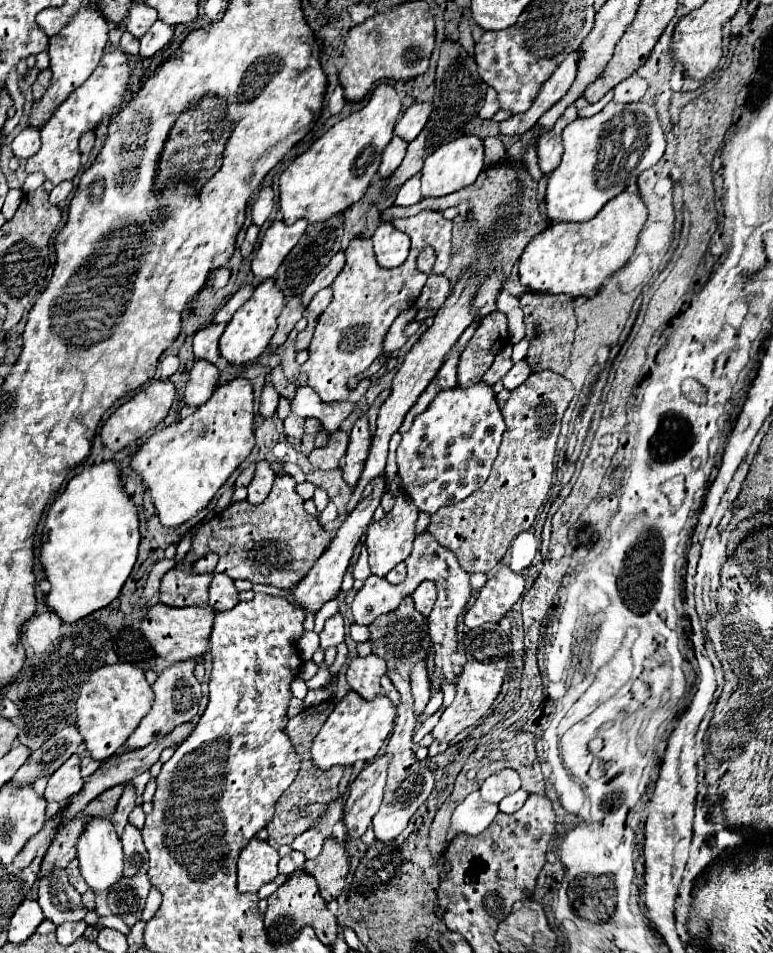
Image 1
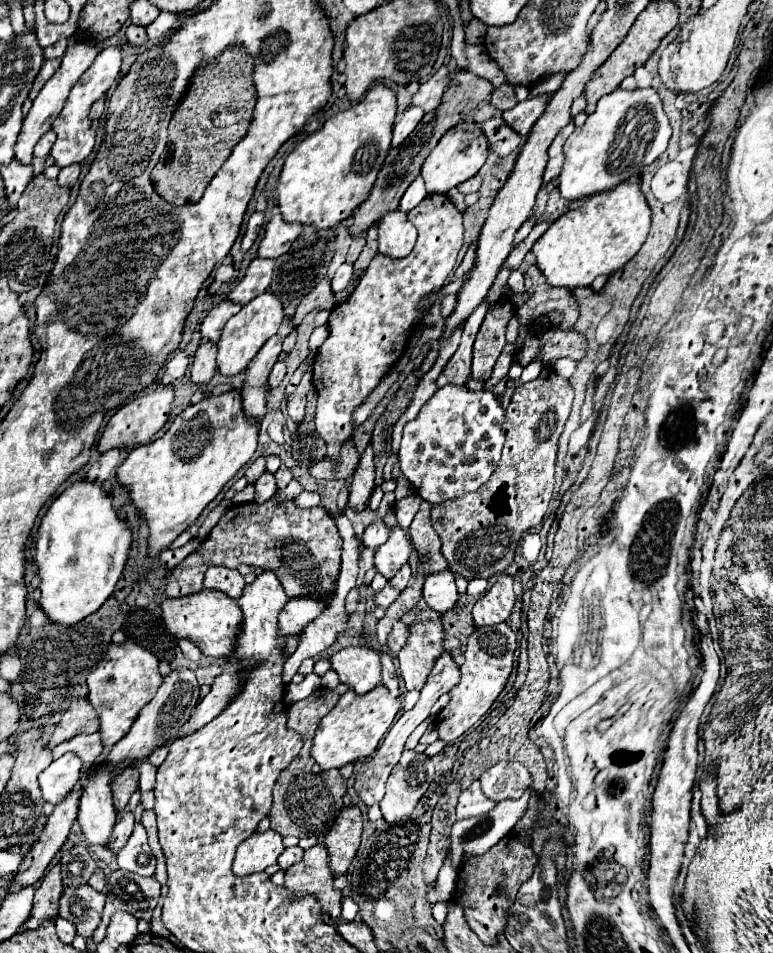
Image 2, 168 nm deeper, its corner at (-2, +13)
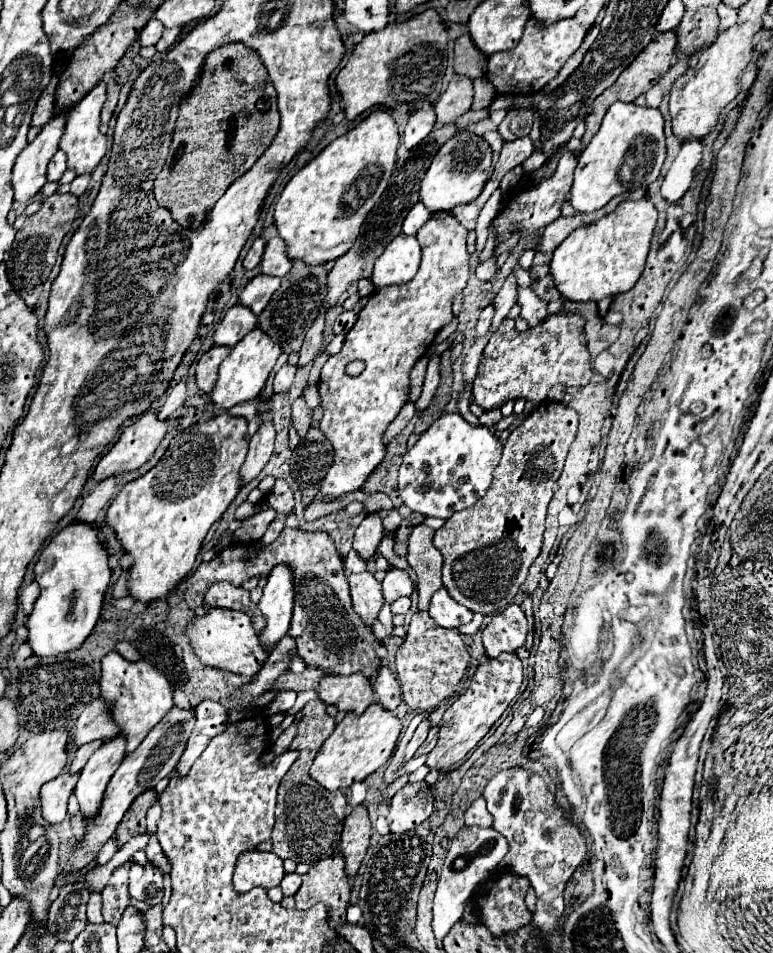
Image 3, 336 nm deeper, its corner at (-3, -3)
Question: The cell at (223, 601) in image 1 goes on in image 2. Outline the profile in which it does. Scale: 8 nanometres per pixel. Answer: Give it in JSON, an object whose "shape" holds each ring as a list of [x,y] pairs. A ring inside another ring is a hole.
{"shape":[[[210,566],[204,576],[204,588],[220,590],[230,598],[240,598],[242,588],[246,586],[244,576],[238,570],[230,570],[226,566]]]}

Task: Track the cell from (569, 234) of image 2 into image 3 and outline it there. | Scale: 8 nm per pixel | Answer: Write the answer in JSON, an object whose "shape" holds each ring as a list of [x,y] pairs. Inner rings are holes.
{"shape":[[[641,198],[625,200],[601,220],[571,232],[553,252],[551,260],[553,280],[561,296],[573,302],[599,302],[607,296],[629,292],[645,268],[655,222],[657,208],[647,198]]]}

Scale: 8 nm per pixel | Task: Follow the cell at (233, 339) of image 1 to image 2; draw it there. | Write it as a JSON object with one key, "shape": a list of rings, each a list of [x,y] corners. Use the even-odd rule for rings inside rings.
{"shape":[[[270,290],[258,294],[248,304],[244,304],[242,310],[226,322],[222,336],[218,340],[218,370],[224,376],[234,376],[242,372],[250,364],[250,360],[256,356],[256,352],[262,348],[264,340],[268,340],[270,336],[278,332],[282,318],[284,318],[284,308],[280,300],[276,298],[276,294],[272,294]]]}

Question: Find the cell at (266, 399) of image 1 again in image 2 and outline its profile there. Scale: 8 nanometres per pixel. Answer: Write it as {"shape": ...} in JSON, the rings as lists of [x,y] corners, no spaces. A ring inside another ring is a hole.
{"shape":[[[278,360],[278,362],[274,364],[274,368],[272,368],[270,376],[268,376],[268,388],[276,388],[276,386],[280,386],[280,382],[282,382],[284,374],[286,374],[286,364]]]}

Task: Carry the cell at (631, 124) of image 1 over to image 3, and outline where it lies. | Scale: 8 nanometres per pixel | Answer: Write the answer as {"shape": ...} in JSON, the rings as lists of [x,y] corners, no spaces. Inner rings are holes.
{"shape":[[[615,102],[603,118],[599,132],[579,156],[575,182],[571,188],[571,206],[577,212],[595,212],[613,196],[647,186],[659,178],[665,160],[663,116],[657,108]]]}

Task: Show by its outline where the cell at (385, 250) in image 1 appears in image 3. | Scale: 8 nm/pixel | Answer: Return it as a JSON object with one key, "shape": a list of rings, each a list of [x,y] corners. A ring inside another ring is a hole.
{"shape":[[[399,234],[393,242],[387,244],[381,258],[377,258],[371,282],[375,288],[385,288],[393,284],[409,282],[419,268],[421,246],[415,236]]]}

